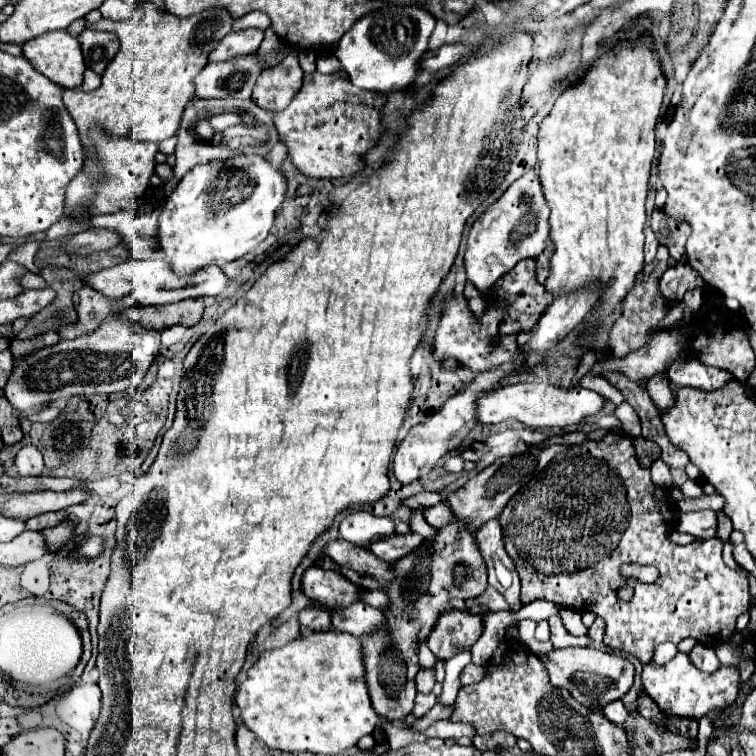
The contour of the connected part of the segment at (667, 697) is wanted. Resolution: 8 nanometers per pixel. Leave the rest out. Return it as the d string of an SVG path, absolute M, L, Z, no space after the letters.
M678 653L666 665L646 665L642 671L642 683L646 693L658 703L666 717L690 717L698 719L706 715L710 709L724 709L732 705L740 693L740 673L732 665L720 665L714 673L698 671L686 653Z

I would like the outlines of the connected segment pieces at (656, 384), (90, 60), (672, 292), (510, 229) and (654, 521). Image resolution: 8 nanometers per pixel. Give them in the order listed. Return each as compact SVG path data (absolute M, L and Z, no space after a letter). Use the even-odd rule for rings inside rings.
M662 373L662 375L652 375L646 385L644 385L644 391L652 397L654 405L664 411L666 405L672 403L672 389L670 389L670 383L668 383L668 377Z
M82 31L78 35L86 67L102 75L120 49L120 39L108 31Z
M676 263L664 271L658 289L666 301L680 301L688 289L702 285L702 277L688 263Z
M534 169L516 179L506 193L490 205L472 225L468 235L468 247L464 255L466 277L476 285L480 293L486 293L502 275L510 273L522 259L536 259L550 239L550 207L546 203L540 177Z
M610 433L600 441L590 441L580 455L570 455L566 449L558 453L542 473L508 501L500 515L506 553L514 561L522 583L520 601L526 605L544 599L558 605L558 609L570 607L596 613L606 621L604 645L626 651L642 663L650 663L656 647L666 641L678 645L682 639L694 637L708 647L730 641L736 631L736 617L750 607L748 581L724 565L720 539L694 541L694 545L674 545L670 541L678 505L672 497L664 497L666 493L662 491L662 487L654 485L650 469L638 463L634 441L626 435ZM624 563L654 565L660 575L652 585L622 579L620 565ZM626 585L634 591L630 601L618 599L618 591Z

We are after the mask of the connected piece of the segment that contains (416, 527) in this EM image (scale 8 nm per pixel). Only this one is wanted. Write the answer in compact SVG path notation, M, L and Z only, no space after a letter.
M416 509L415 515L410 523L411 530L422 535L425 539L434 539L436 537L436 529L430 527L422 518L422 509Z

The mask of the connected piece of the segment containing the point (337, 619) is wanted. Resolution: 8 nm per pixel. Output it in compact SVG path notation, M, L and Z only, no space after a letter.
M354 601L348 607L328 609L328 613L332 617L334 631L350 633L354 637L366 637L370 631L376 631L384 623L382 613L362 601Z

